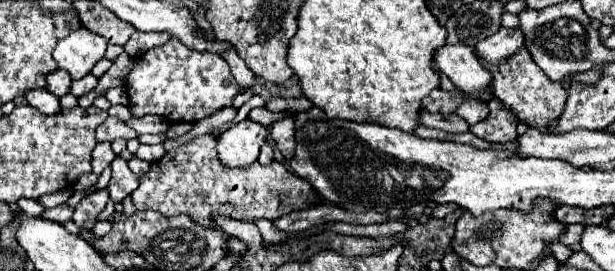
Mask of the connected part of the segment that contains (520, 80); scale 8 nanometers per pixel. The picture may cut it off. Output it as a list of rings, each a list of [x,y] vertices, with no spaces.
[[[521,48],[519,52],[515,52],[515,56],[509,56],[505,60],[503,66],[495,66],[495,64],[487,64],[487,70],[493,74],[493,88],[495,88],[495,96],[507,106],[511,108],[515,114],[519,114],[519,120],[525,124],[533,124],[533,126],[545,126],[551,124],[559,118],[559,112],[563,112],[563,104],[567,100],[567,90],[563,84],[555,84],[551,82],[539,68],[537,64],[531,60],[527,48]]]

